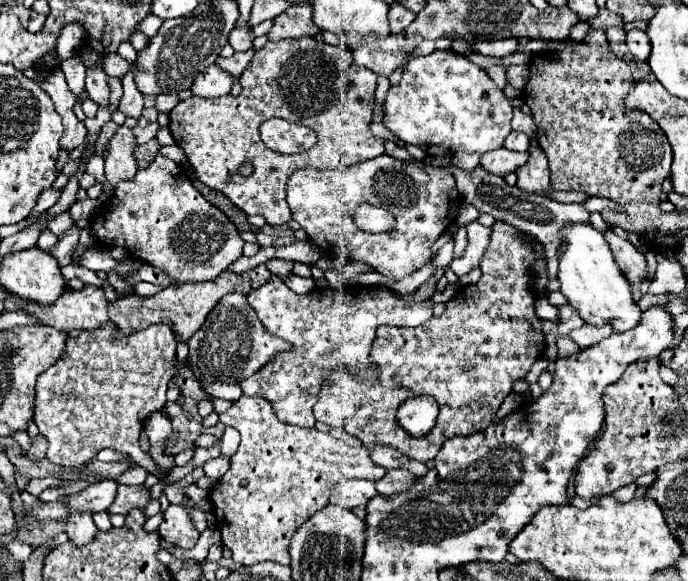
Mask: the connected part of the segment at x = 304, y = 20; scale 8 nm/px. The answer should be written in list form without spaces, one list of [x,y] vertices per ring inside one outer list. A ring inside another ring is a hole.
[[[308,3],[294,5],[286,9],[282,15],[274,17],[272,29],[268,31],[270,41],[280,39],[300,39],[300,37],[316,37],[316,25],[312,21],[312,7]]]

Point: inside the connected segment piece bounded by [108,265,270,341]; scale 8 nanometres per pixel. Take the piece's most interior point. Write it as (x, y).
(185, 308)

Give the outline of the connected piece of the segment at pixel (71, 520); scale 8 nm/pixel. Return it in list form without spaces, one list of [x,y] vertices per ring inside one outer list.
[[[68,513],[68,517],[64,519],[64,525],[66,525],[66,535],[70,537],[70,541],[78,547],[86,545],[88,541],[92,541],[94,533],[98,531],[94,521],[92,521],[92,515],[90,513]]]

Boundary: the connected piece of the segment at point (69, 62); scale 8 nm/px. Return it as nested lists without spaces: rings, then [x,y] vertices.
[[[74,55],[74,57],[64,59],[60,67],[62,67],[62,71],[64,71],[66,79],[68,79],[70,91],[72,91],[74,95],[78,95],[78,93],[84,89],[84,73],[86,73],[84,63],[78,59],[78,55]]]

